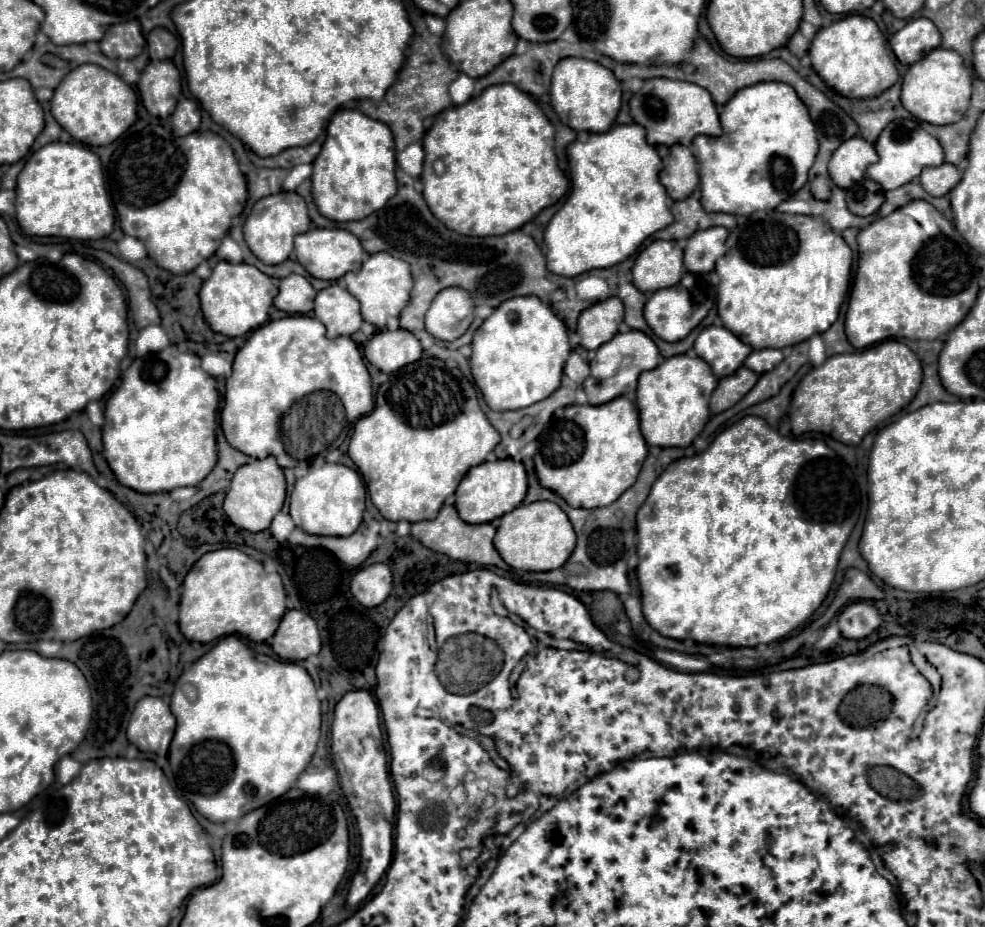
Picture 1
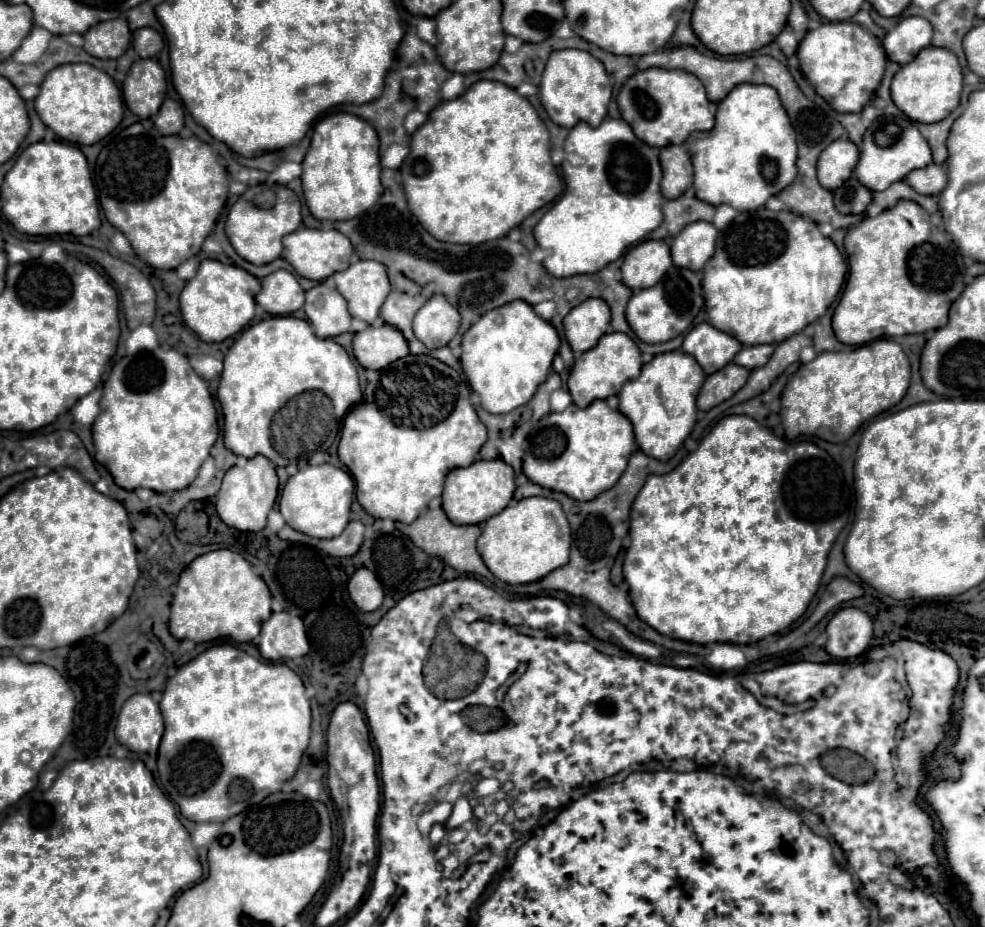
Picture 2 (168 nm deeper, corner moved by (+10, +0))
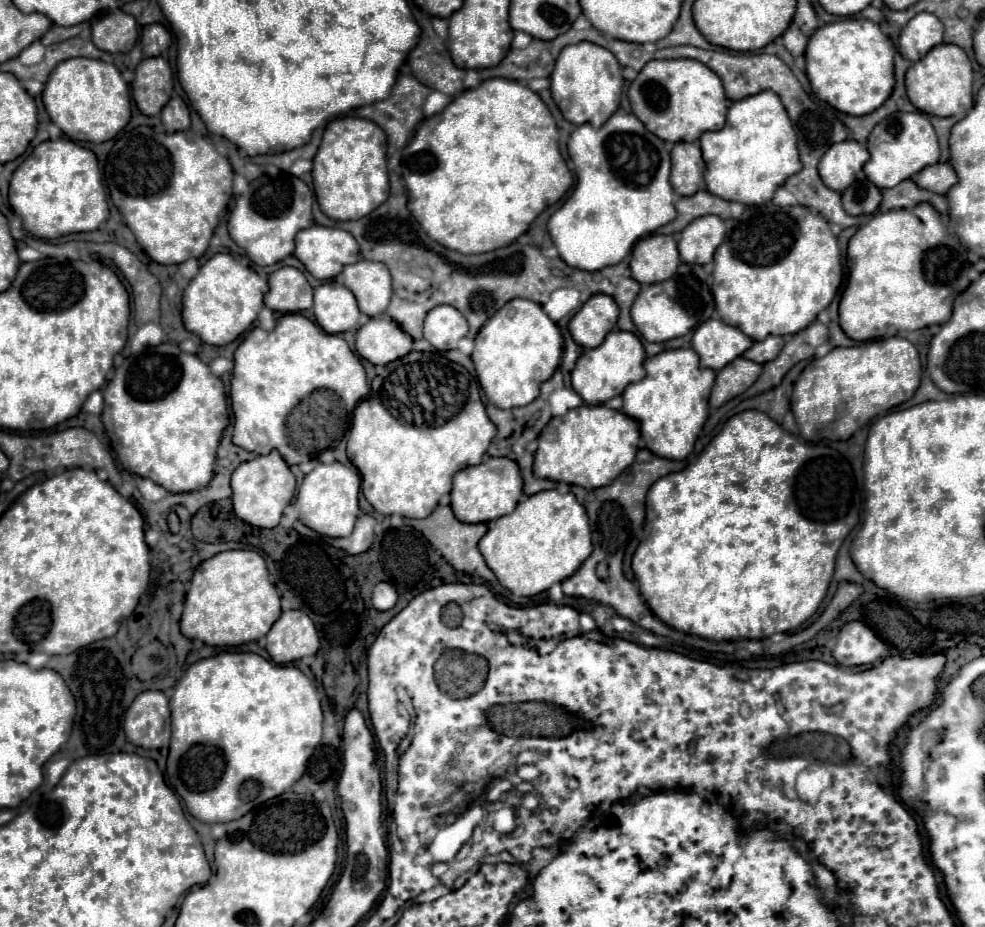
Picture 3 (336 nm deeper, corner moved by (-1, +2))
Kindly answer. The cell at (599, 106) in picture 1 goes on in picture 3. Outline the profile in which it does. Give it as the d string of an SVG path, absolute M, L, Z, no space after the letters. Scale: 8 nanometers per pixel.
M578 42L566 46L556 60L556 68L550 80L552 98L556 100L562 116L572 124L590 122L594 128L600 128L600 124L604 124L604 120L608 120L608 116L612 116L618 110L624 86L622 68L616 56L598 44Z

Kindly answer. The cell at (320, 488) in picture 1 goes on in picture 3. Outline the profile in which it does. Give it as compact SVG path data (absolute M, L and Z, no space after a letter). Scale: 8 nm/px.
M340 462L332 464L318 464L310 474L304 476L300 490L294 500L294 508L298 510L300 522L314 532L330 538L350 536L360 516L358 508L358 494L360 494L360 474Z

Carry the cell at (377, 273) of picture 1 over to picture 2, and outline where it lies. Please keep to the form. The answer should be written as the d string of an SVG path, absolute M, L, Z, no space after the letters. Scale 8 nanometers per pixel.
M359 260L347 270L333 274L337 290L349 302L353 318L373 322L391 290L387 270L381 262Z

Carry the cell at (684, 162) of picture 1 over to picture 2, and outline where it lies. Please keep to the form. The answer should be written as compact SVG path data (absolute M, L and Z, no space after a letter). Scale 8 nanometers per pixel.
M683 146L661 148L661 192L665 198L679 198L693 184L693 166L689 152Z

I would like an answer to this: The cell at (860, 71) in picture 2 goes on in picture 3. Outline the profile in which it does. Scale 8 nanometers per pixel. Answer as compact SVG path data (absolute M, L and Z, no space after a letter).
M866 18L830 22L810 36L806 48L806 74L814 94L840 112L864 116L880 108L894 88L894 44L880 26Z

